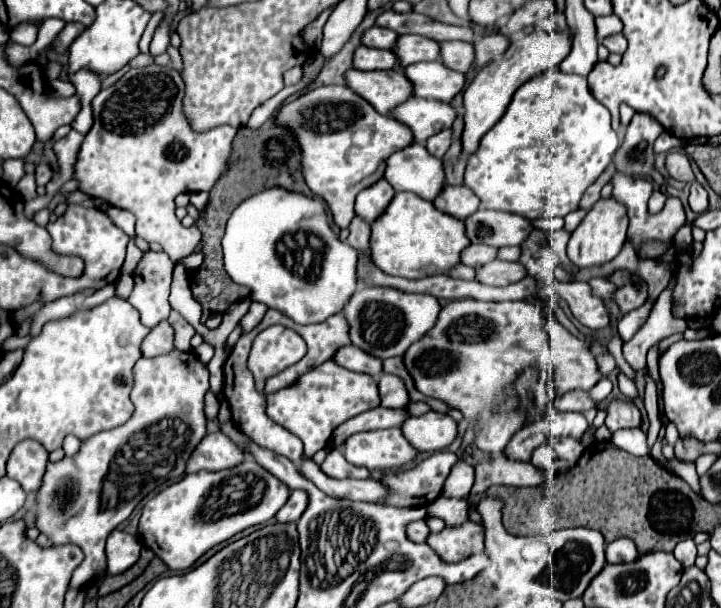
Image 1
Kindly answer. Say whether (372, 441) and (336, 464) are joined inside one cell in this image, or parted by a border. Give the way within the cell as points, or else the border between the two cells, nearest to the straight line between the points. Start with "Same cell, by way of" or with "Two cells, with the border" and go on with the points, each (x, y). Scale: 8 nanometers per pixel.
Two cells, with the border (340, 448), (342, 450), (343, 456), (345, 456), (345, 458), (351, 464), (355, 464), (355, 466), (364, 466), (365, 468), (368, 468), (372, 475)

